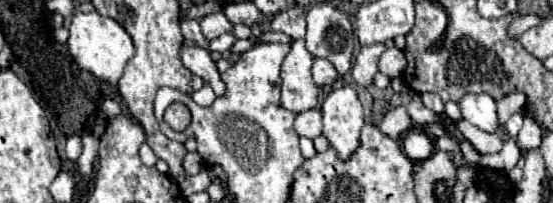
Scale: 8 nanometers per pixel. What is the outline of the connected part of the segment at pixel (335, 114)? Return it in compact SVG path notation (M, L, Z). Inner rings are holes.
M355 87L333 89L323 105L323 135L335 147L341 159L347 159L359 147L359 131L363 127L363 107Z

